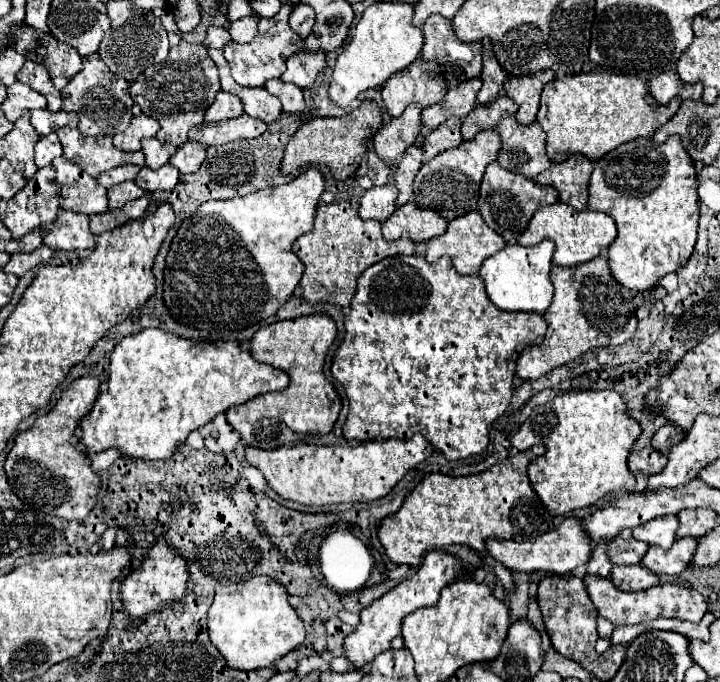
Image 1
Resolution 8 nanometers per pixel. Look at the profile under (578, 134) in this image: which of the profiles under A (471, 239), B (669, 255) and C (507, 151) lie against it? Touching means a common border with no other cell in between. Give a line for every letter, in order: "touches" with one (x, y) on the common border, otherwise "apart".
A: apart
B: touches (622, 143)
C: touches (545, 140)

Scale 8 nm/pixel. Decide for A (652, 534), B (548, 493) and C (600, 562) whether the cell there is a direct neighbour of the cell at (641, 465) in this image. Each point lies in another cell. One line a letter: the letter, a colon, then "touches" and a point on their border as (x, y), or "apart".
A: apart
B: touches (627, 464)
C: apart

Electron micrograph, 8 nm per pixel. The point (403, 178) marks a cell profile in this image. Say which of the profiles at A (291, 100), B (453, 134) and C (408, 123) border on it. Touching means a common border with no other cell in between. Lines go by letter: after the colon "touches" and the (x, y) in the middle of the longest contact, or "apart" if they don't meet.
A: apart
B: touches (422, 154)
C: touches (404, 151)

